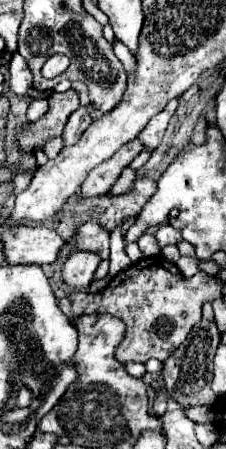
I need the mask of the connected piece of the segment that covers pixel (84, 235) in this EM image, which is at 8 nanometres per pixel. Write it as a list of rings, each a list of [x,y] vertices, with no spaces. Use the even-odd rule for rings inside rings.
[[[93,222],[83,224],[75,236],[75,242],[77,242],[77,250],[93,252],[103,260],[109,258],[109,232],[103,230],[99,224]]]

